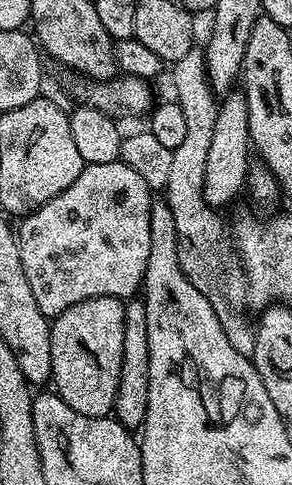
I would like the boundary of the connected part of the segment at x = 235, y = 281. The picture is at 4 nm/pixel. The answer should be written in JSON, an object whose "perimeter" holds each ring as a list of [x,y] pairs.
{"perimeter":[[[196,46],[185,54],[185,58],[174,61],[169,68],[171,84],[175,87],[174,103],[181,106],[185,114],[185,138],[181,146],[171,149],[173,163],[169,166],[169,182],[165,189],[165,199],[173,210],[173,222],[177,222],[179,235],[179,261],[181,270],[209,298],[221,326],[225,330],[225,338],[229,338],[233,350],[237,354],[250,358],[255,345],[255,328],[243,317],[239,309],[239,300],[245,296],[245,277],[243,266],[235,251],[229,228],[223,225],[218,211],[207,207],[203,197],[205,186],[205,162],[209,155],[209,146],[213,139],[213,125],[217,123],[219,100],[212,91],[207,80],[207,58],[202,47]]]}

